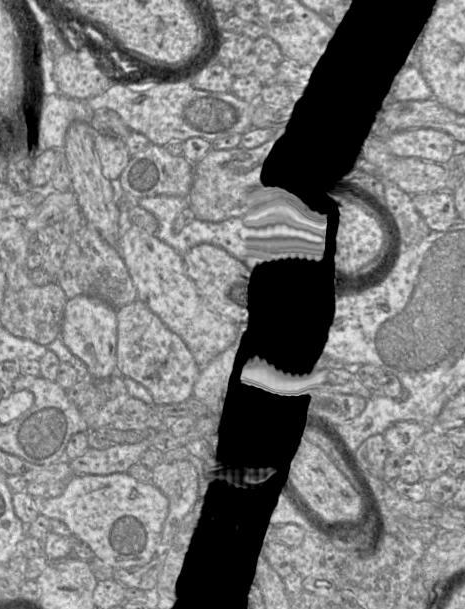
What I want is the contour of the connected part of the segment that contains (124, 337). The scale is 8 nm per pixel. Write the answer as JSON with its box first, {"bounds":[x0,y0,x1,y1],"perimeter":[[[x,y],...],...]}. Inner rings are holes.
{"bounds":[116,301,201,405],"perimeter":[[[142,301],[116,309],[117,317],[117,364],[116,372],[143,385],[152,395],[155,405],[171,405],[193,396],[193,386],[201,367],[196,363],[184,341],[172,332]]]}

